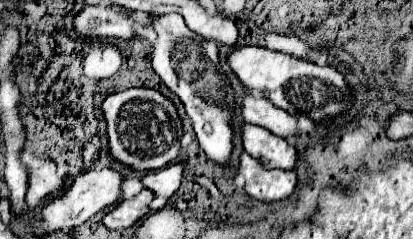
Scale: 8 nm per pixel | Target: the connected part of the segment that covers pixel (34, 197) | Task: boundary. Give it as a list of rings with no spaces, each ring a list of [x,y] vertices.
[[[48,159],[40,169],[30,169],[28,185],[26,205],[28,209],[36,209],[48,195],[60,193],[64,189],[64,179],[56,175],[56,165]]]

